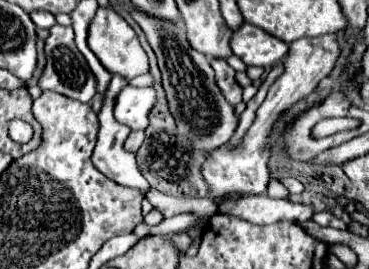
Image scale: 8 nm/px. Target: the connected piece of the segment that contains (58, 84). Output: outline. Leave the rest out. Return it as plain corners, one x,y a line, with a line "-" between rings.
55,24
49,30
49,38
45,40
45,58
47,58
47,64
43,68
43,74
41,74
39,82
37,82
37,86
41,90
53,90
53,92
59,92
59,94
63,94
67,98
89,104
93,94
95,94
95,76
89,70
87,60
83,58
83,54
75,46
75,34
73,34
71,26

